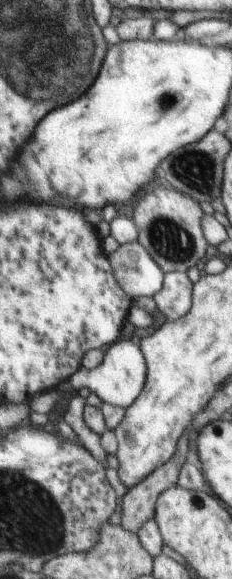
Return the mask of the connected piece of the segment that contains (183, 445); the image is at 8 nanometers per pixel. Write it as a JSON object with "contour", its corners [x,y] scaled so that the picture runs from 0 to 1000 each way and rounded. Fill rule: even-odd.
{"contour":[[[815,744],[797,746],[767,762],[763,775],[728,796],[681,803],[621,829],[591,832],[530,857],[526,908],[591,921],[634,898],[668,889],[677,860],[716,845],[763,839],[772,812],[815,786]]]}

